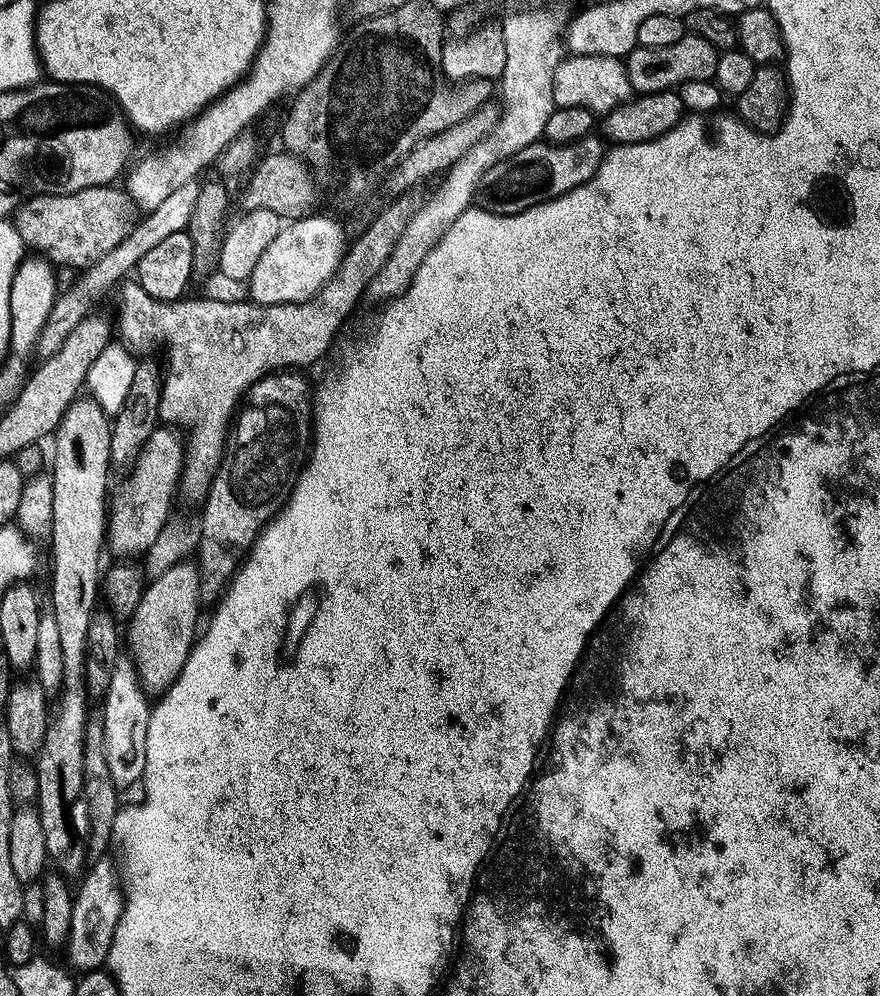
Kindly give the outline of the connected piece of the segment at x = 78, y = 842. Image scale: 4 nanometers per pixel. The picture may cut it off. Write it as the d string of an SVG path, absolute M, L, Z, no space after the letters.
M78 398L71 406L66 410L66 414L62 418L62 422L58 425L54 433L54 441L56 440L56 449L52 452L52 466L50 466L50 473L53 480L53 522L50 529L50 539L52 538L52 607L50 607L50 613L58 624L59 641L62 642L62 659L65 666L64 684L63 688L58 693L58 700L60 702L55 703L54 715L49 719L48 729L45 734L45 742L42 746L38 757L35 759L36 763L36 796L40 799L38 803L38 811L42 818L42 830L46 833L46 850L48 851L48 858L51 867L55 869L57 873L60 873L65 878L73 878L72 876L79 877L81 873L85 871L86 861L89 859L88 852L85 848L85 841L79 836L76 837L76 832L72 829L72 807L76 803L81 803L84 794L84 775L82 774L82 750L84 749L84 727L87 726L90 713L88 713L88 705L90 705L90 699L85 692L84 686L84 663L87 650L86 634L89 629L90 618L94 612L97 611L98 604L96 604L96 591L98 593L102 588L102 573L98 570L98 556L106 550L106 505L110 500L110 491L108 492L108 472L110 473L110 446L111 446L111 432L113 421L110 416L107 416L105 405L100 404L91 398Z

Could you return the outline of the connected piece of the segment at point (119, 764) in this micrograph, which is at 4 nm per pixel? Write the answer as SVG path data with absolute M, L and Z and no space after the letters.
M120 658L117 661L113 668L113 674L110 676L109 690L102 699L102 705L104 705L102 719L106 734L106 762L110 765L110 778L114 778L116 787L120 790L130 787L131 784L139 785L144 779L146 770L146 730L150 730L153 705L150 703L149 693L145 692L140 684L140 676L131 659Z

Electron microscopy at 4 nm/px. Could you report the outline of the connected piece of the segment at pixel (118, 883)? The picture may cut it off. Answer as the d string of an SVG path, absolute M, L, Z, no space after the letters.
M115 859L95 860L83 873L84 885L76 890L73 902L73 917L70 921L69 938L66 945L69 969L77 973L94 972L103 969L108 963L110 946L114 942L114 930L124 913L125 894L122 887L122 876L118 871Z

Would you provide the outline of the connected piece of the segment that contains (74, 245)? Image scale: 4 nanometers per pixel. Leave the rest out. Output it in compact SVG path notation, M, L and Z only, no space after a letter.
M103 184L57 196L32 196L14 215L18 234L33 253L60 268L83 270L98 262L124 238L134 224L134 205L127 191Z

